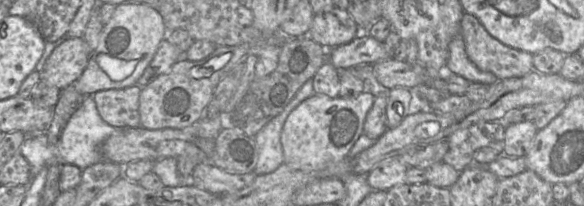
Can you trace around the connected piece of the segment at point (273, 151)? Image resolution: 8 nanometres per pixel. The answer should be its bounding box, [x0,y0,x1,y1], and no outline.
[254,79,314,175]

